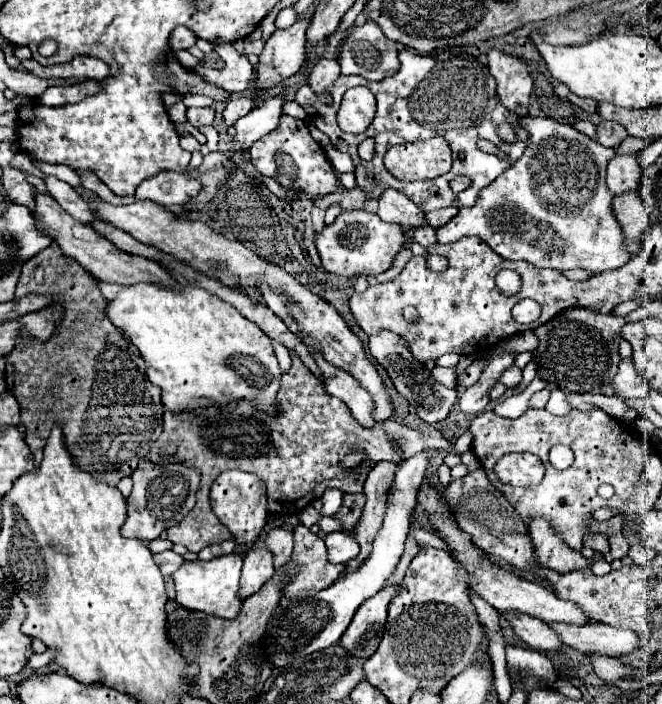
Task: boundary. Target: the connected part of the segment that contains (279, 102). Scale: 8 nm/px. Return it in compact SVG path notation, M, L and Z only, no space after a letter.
M283 95L269 97L263 105L255 107L249 115L239 119L237 137L233 141L237 151L243 151L243 147L251 147L255 141L259 141L259 137L271 133L279 125L279 119L283 115L283 103Z

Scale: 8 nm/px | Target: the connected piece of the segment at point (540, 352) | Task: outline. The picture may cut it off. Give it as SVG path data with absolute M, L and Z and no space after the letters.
M571 309L563 315L557 315L549 323L535 329L539 337L539 347L533 351L533 357L539 365L537 377L549 381L559 389L567 389L571 393L587 393L601 387L607 381L613 381L619 363L619 337L621 327L625 325L623 317L615 317L611 313L599 315L589 309Z

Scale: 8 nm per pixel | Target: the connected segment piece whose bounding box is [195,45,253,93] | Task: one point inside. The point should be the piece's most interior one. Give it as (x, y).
(236, 76)

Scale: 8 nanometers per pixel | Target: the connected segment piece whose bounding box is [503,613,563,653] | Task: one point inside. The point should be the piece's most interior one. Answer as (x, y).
(538, 635)

